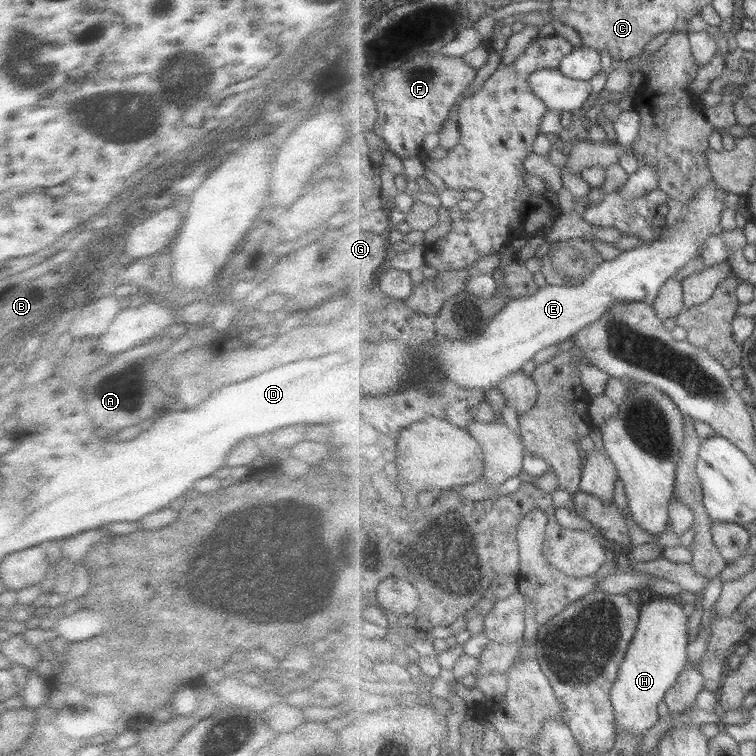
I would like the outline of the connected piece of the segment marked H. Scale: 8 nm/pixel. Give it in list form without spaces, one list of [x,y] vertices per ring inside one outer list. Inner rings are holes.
[[[658,598],[653,602],[642,604],[642,616],[638,632],[636,633],[635,640],[630,645],[611,697],[618,719],[617,726],[625,731],[620,736],[629,733],[634,736],[641,736],[642,740],[645,730],[648,731],[651,728],[653,729],[654,726],[665,724],[660,714],[658,714],[658,706],[662,702],[666,702],[668,693],[679,684],[680,677],[683,676],[684,669],[688,668],[688,663],[690,662],[688,646],[690,646],[692,638],[688,633],[688,620],[690,618],[686,614],[686,610],[684,610],[684,603],[679,599]]]

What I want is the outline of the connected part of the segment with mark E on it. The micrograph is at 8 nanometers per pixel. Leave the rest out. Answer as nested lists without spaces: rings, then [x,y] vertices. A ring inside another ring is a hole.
[[[716,180],[711,185],[703,188],[696,196],[694,202],[690,202],[684,208],[684,223],[670,230],[670,238],[662,242],[654,241],[652,245],[644,244],[633,251],[624,252],[612,261],[602,264],[592,276],[588,276],[579,286],[555,286],[548,284],[546,287],[530,297],[523,297],[510,301],[502,312],[498,313],[492,322],[486,327],[484,333],[478,337],[464,339],[444,338],[438,335],[436,344],[432,346],[432,354],[436,356],[436,366],[440,368],[442,375],[448,376],[452,382],[462,384],[462,388],[484,390],[497,388],[500,382],[508,377],[523,371],[528,362],[534,360],[534,356],[550,346],[561,344],[568,338],[575,337],[582,329],[598,322],[607,312],[615,309],[619,304],[631,304],[632,302],[646,302],[655,306],[663,285],[672,278],[678,278],[679,271],[683,270],[695,258],[702,258],[704,244],[712,236],[720,236],[724,232],[720,219],[727,207],[724,198],[728,190],[724,186],[718,186]]]

